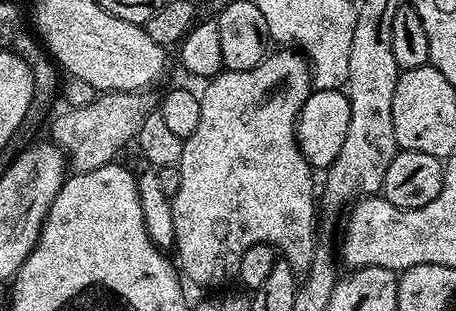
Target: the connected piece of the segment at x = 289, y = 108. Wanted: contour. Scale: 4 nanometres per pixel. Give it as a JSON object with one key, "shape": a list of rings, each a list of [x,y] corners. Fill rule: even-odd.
{"shape":[[[277,50],[281,52],[273,52],[270,51],[268,55],[266,55],[265,59],[262,60],[259,66],[255,66],[251,70],[243,70],[242,72],[231,72],[228,70],[223,70],[218,74],[218,76],[212,77],[208,81],[209,84],[205,88],[205,92],[202,91],[200,93],[201,105],[199,106],[199,126],[195,126],[195,134],[191,134],[187,139],[185,139],[185,145],[183,146],[183,154],[181,155],[181,163],[179,165],[179,190],[171,197],[173,202],[173,217],[175,218],[175,253],[177,252],[177,256],[175,255],[176,263],[179,265],[179,272],[182,277],[186,281],[189,280],[193,284],[198,284],[201,288],[215,288],[211,290],[217,290],[220,284],[225,284],[230,279],[231,281],[236,277],[237,271],[239,270],[239,262],[243,258],[243,254],[247,249],[251,246],[255,246],[256,244],[271,244],[274,249],[284,259],[293,267],[294,272],[298,274],[304,274],[309,271],[309,267],[311,266],[311,262],[313,261],[313,254],[315,249],[318,247],[319,241],[317,241],[317,216],[313,213],[313,204],[315,208],[315,196],[313,200],[313,180],[309,175],[311,175],[311,169],[309,164],[303,158],[303,154],[301,153],[301,148],[297,144],[297,115],[303,110],[303,102],[307,102],[307,98],[309,97],[309,93],[311,91],[311,73],[309,71],[309,61],[305,59],[304,56],[301,55],[300,51],[297,50]]]}

